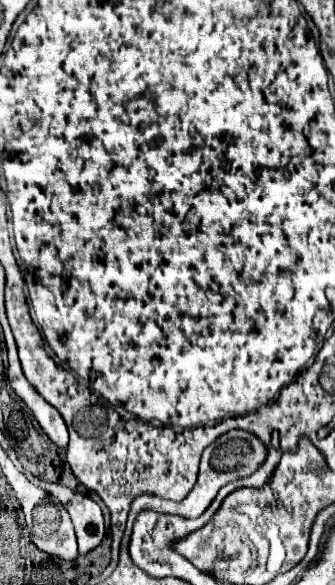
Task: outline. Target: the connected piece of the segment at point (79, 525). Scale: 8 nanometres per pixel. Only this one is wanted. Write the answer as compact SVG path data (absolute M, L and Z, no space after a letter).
M32 480L32 482L38 488L42 488L46 494L56 498L60 504L64 504L64 508L68 510L68 514L72 518L74 530L76 530L80 554L88 554L102 542L104 518L102 518L100 506L92 498L88 498L80 492L74 492L70 488L64 488L60 484L48 484L48 482L40 482L40 480Z

